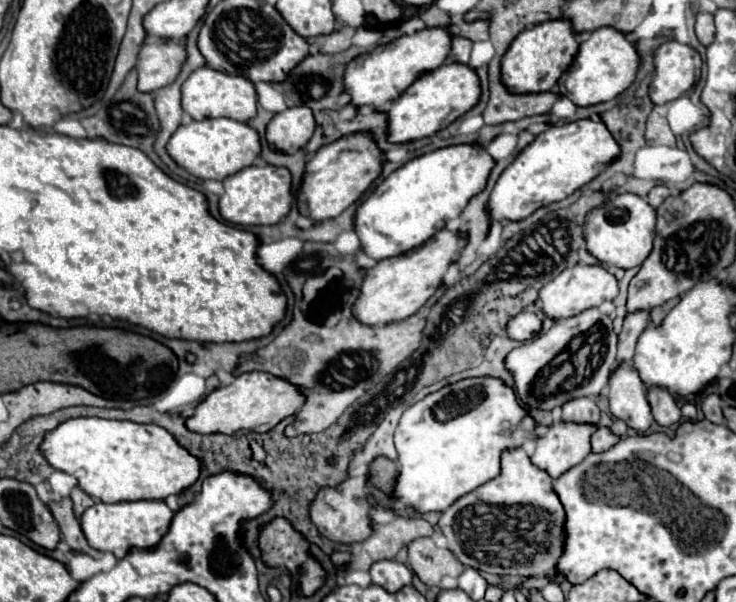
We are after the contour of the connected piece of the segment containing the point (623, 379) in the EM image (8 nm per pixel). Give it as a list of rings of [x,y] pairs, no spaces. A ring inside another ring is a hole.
[[[618,365],[608,381],[610,411],[616,419],[624,419],[628,427],[644,433],[652,423],[650,405],[646,401],[644,383],[632,365]]]

